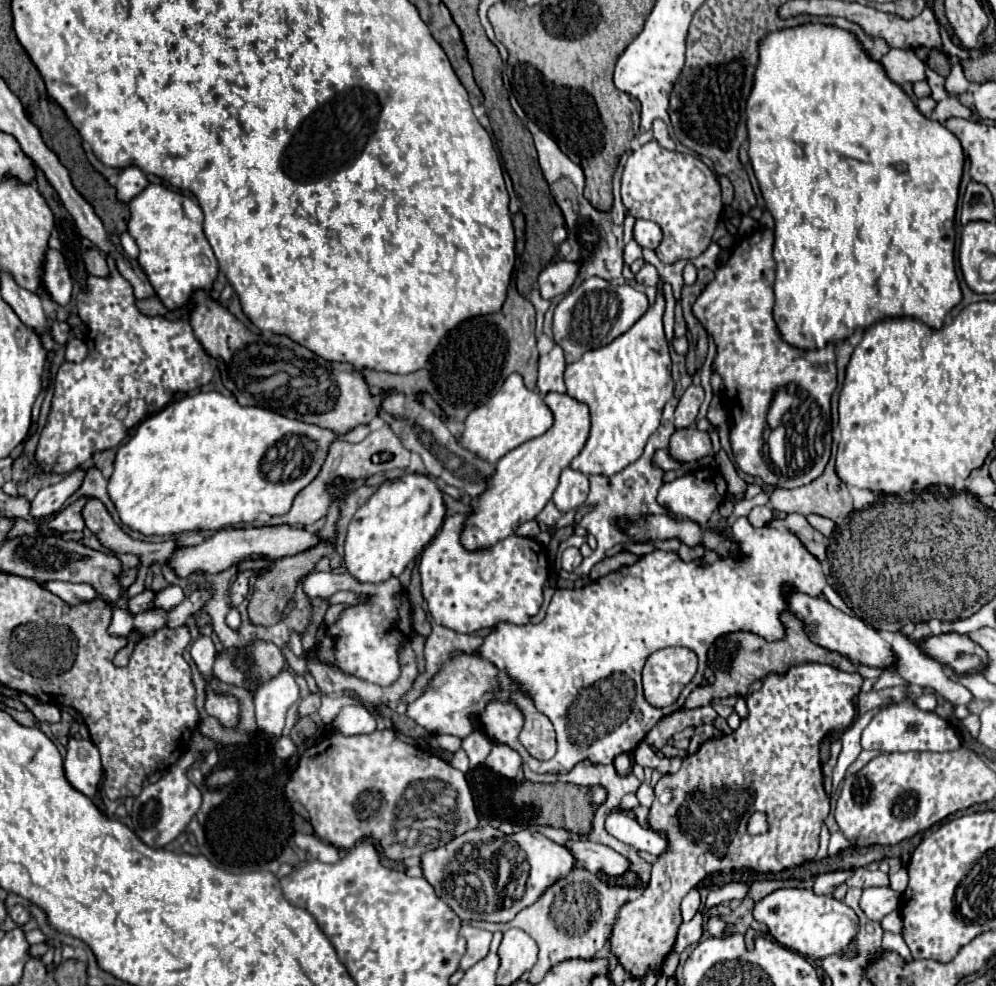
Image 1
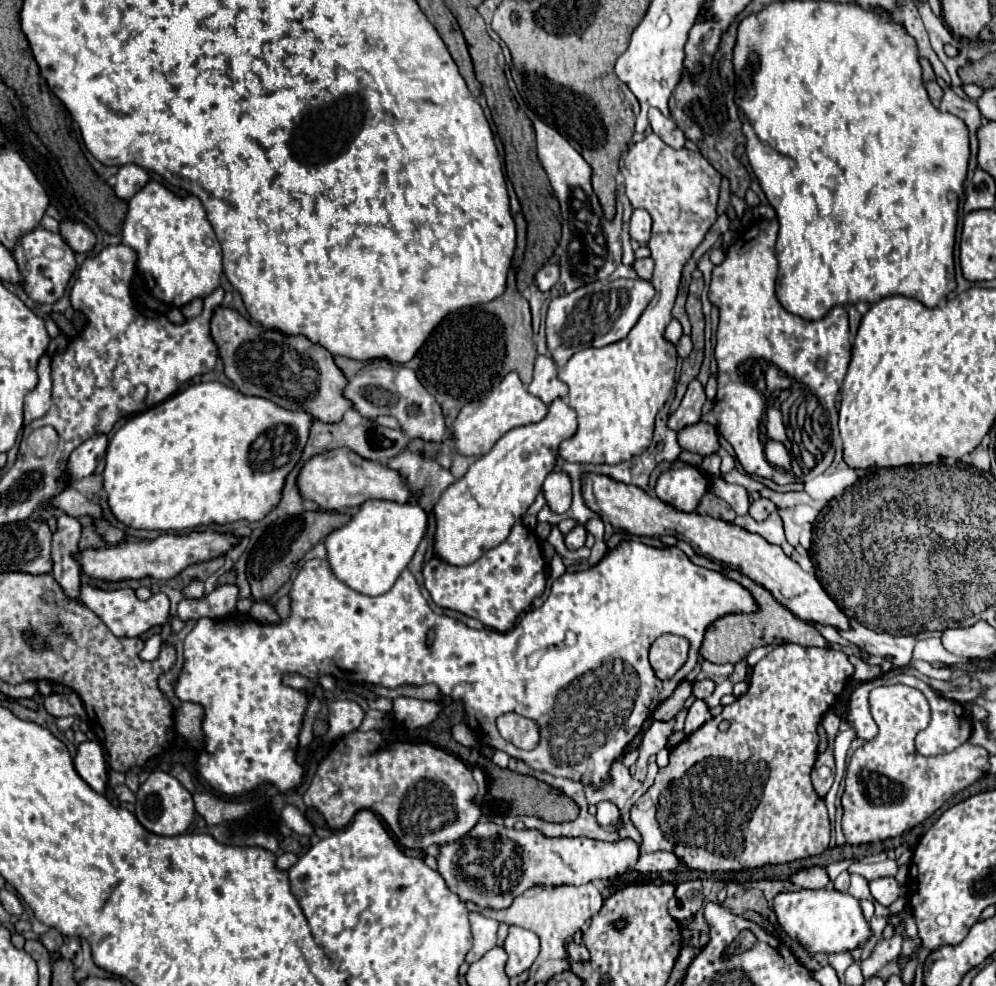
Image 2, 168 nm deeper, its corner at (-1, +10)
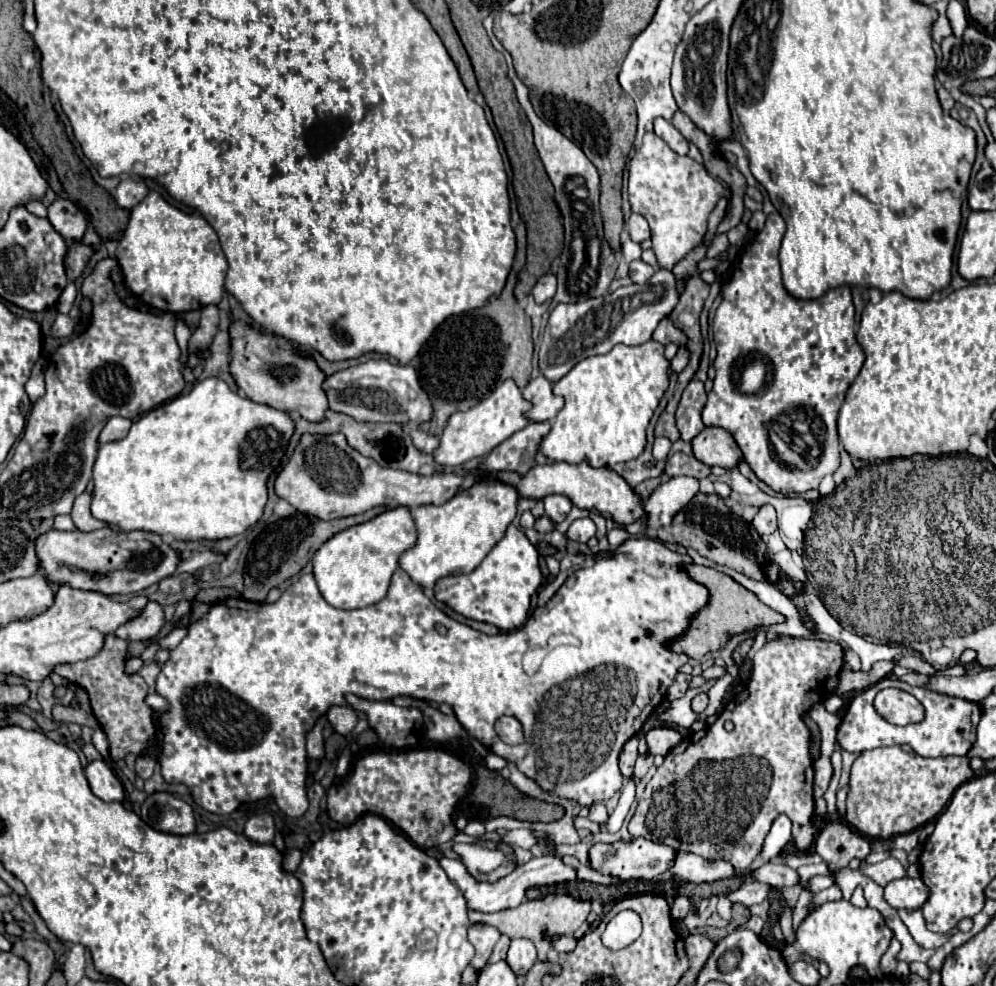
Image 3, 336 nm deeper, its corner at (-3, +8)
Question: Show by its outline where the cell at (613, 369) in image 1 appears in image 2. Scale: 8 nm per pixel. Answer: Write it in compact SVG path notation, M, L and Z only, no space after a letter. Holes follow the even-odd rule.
M645 134L643 140L631 144L627 154L621 162L621 174L627 198L631 200L633 208L643 208L653 218L653 232L649 240L651 258L655 260L655 274L651 284L655 288L655 296L631 328L631 332L613 344L603 348L585 348L569 358L565 366L559 368L559 378L569 386L567 402L577 410L579 430L573 438L563 440L559 446L559 456L567 462L583 462L583 464L621 464L645 452L653 438L653 420L657 412L665 406L675 386L675 360L677 352L675 346L665 340L665 328L671 322L671 308L677 296L681 270L691 258L693 250L703 242L707 230L717 218L717 198L719 198L719 184L721 174L699 154L687 148L669 148L657 134Z

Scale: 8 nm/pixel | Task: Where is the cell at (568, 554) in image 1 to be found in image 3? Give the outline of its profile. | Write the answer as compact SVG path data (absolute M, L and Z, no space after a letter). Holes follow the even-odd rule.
M581 518L575 520L569 530L567 530L567 538L575 540L575 542L587 542L591 536L595 536L595 522L591 518Z

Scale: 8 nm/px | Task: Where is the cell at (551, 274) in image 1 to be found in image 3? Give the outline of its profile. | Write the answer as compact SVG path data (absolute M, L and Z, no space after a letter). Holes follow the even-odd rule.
M545 274L537 280L535 288L533 288L533 298L537 304L543 304L547 300L551 300L555 296L555 288L557 288L557 278L553 274Z

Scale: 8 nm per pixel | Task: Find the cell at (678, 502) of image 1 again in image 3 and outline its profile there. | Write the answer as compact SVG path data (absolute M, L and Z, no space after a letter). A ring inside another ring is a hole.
M679 476L669 478L667 482L661 482L659 488L649 496L645 502L645 516L643 524L647 530L657 530L661 526L667 526L673 516L687 506L687 502L699 492L699 480Z

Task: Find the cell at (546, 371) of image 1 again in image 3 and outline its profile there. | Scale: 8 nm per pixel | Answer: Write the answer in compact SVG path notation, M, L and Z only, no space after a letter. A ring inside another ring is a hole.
M539 376L527 384L527 388L523 390L523 398L533 404L533 408L525 414L525 418L529 422L553 420L555 414L559 414L559 410L563 408L563 398L559 398L551 392L551 382L543 376Z

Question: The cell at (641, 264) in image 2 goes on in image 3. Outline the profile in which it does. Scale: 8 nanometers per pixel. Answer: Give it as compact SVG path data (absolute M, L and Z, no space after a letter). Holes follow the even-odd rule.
M633 260L631 266L629 266L629 278L635 284L645 284L653 274L655 274L655 268L649 266L649 264L645 264L643 260Z

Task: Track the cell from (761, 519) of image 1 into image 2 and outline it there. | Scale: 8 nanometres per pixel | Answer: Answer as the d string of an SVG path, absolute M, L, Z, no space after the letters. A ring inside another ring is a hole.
M759 498L759 500L755 500L755 502L751 502L751 508L749 508L749 514L759 522L759 520L765 520L771 512L775 512L777 510L777 506L771 502L771 500L767 500L767 498Z

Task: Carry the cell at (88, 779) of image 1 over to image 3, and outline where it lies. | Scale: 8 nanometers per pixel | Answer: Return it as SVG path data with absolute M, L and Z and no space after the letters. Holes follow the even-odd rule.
M93 760L85 768L85 776L89 780L89 786L93 794L105 802L121 802L125 798L123 784L117 780L113 770L103 760Z

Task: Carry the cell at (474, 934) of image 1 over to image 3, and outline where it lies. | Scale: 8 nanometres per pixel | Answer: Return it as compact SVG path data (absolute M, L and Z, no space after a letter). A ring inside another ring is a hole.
M487 924L483 928L477 928L477 926L469 928L469 942L477 950L475 958L471 960L471 966L475 970L481 970L487 964L487 960L489 960L489 956L493 952L493 946L499 940L499 936L501 936L499 930L495 930L493 926L487 926Z

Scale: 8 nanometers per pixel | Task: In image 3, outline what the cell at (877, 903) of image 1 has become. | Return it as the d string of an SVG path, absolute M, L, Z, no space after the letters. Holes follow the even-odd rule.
M905 876L885 886L885 900L897 910L899 908L907 908L907 910L921 908L927 898L929 898L929 890L921 878Z

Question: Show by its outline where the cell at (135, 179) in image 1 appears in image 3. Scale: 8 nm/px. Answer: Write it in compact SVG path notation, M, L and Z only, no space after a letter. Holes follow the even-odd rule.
M135 178L135 180L123 180L119 182L119 186L115 188L115 202L125 208L131 210L135 204L139 204L145 196L147 196L147 186L143 180Z

